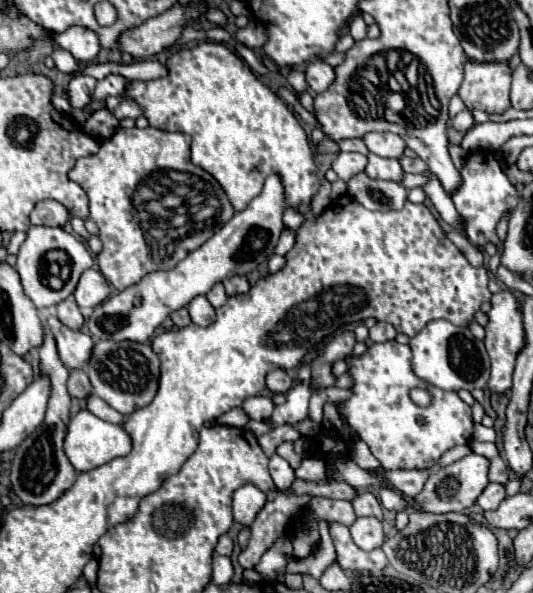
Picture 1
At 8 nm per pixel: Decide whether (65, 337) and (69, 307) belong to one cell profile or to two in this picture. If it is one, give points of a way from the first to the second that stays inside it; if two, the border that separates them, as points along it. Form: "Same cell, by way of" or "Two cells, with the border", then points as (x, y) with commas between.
Two cells, with the border (54, 313), (57, 315), (57, 318), (59, 318), (59, 320), (67, 328), (71, 328), (71, 330), (83, 330)

